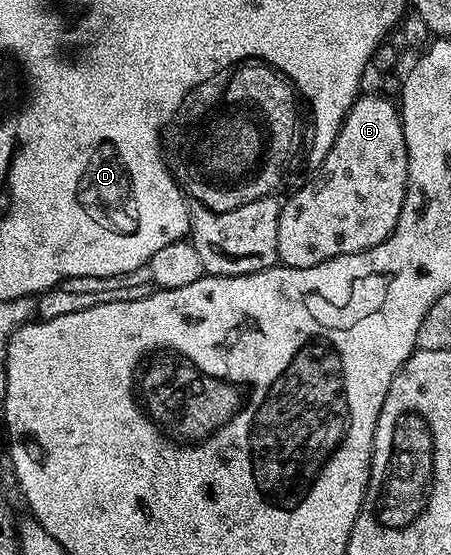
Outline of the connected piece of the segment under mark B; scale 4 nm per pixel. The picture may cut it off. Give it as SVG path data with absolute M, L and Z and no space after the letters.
M363 94L356 100L355 105L347 111L345 122L337 134L331 148L322 153L317 167L311 173L311 178L306 180L300 188L294 189L291 197L282 201L279 209L279 225L277 226L277 250L279 251L279 264L284 268L304 268L305 266L317 266L329 258L337 258L341 254L357 254L361 250L369 250L385 238L397 226L397 218L401 214L401 206L405 202L405 190L407 189L407 147L405 146L405 134L403 133L403 117L394 99L378 94Z

